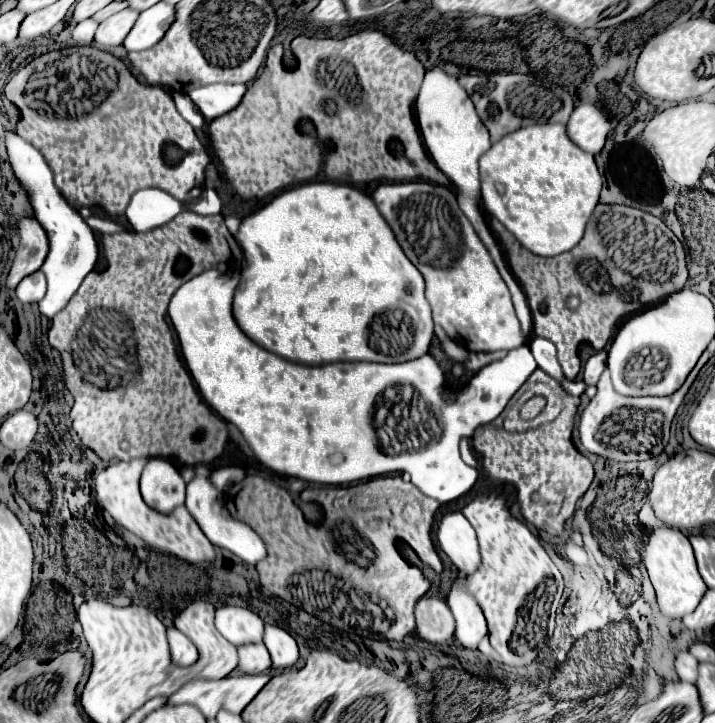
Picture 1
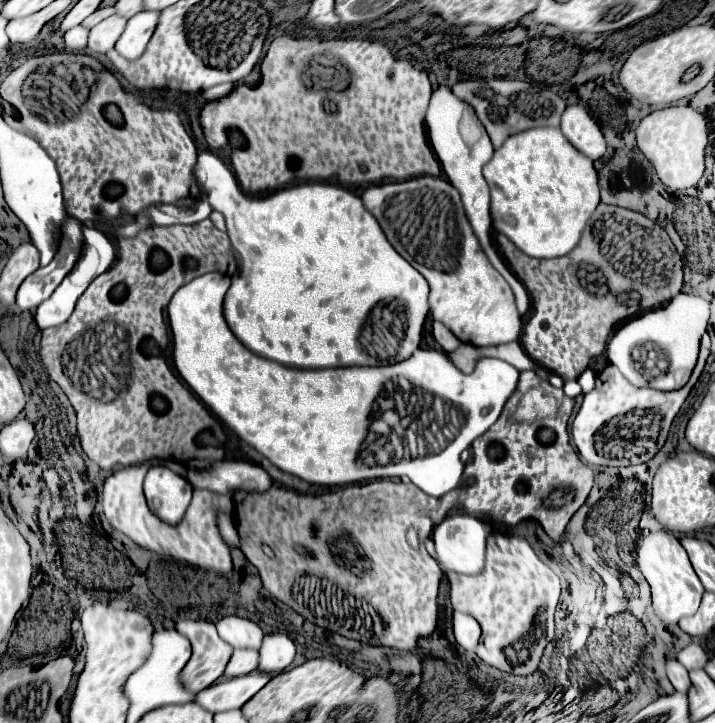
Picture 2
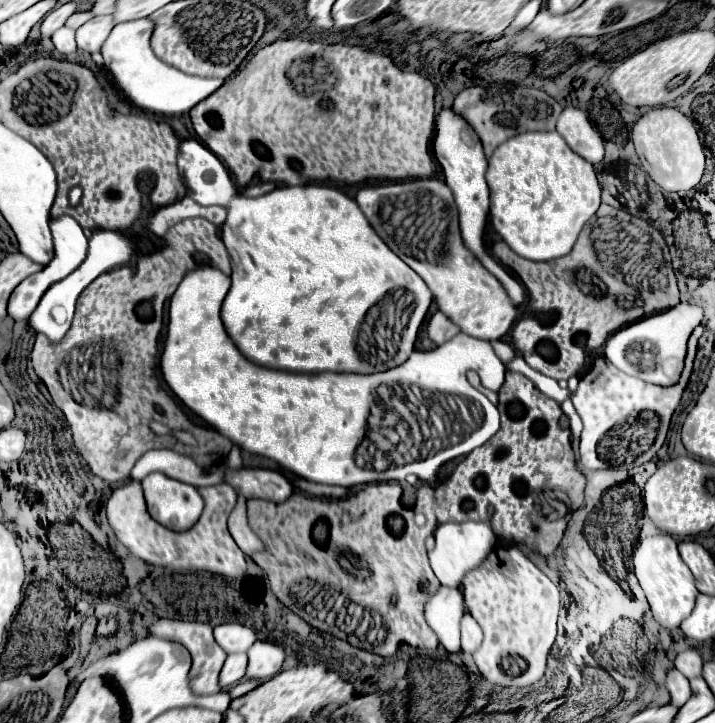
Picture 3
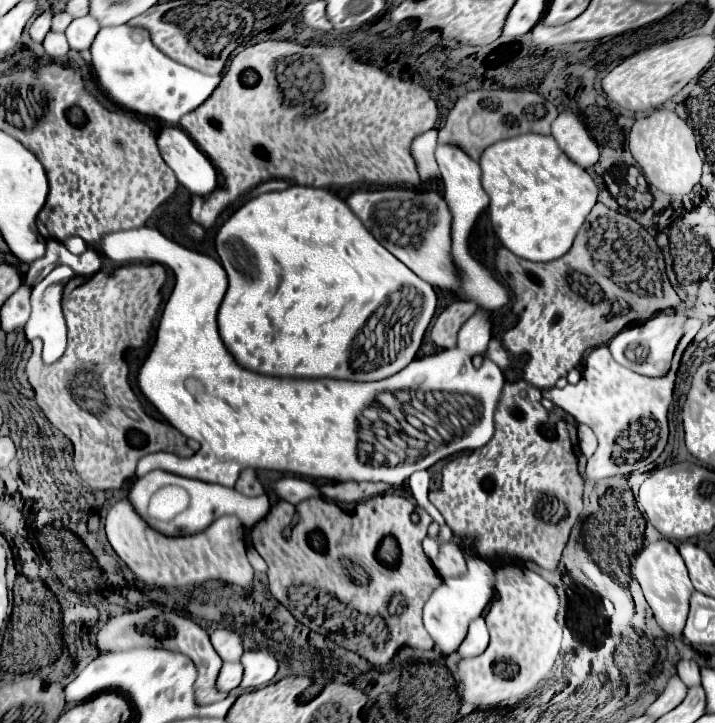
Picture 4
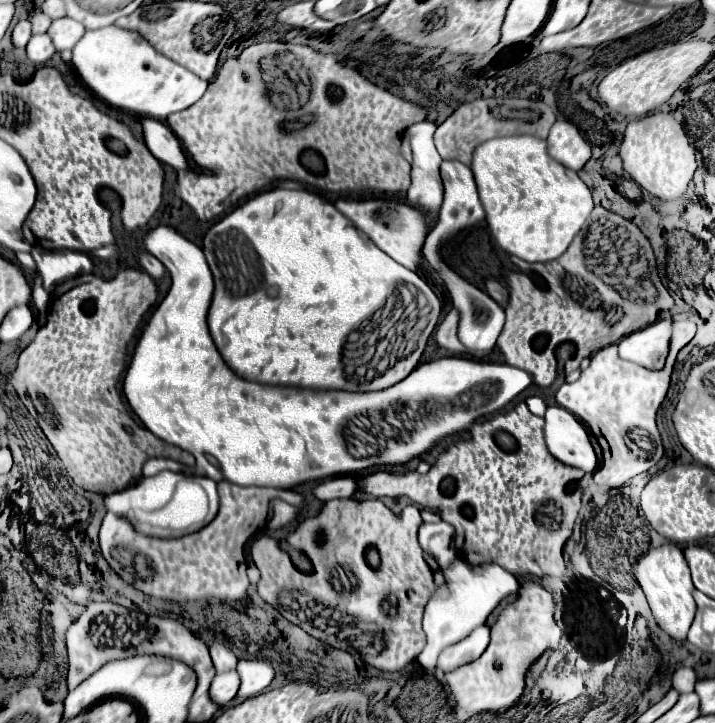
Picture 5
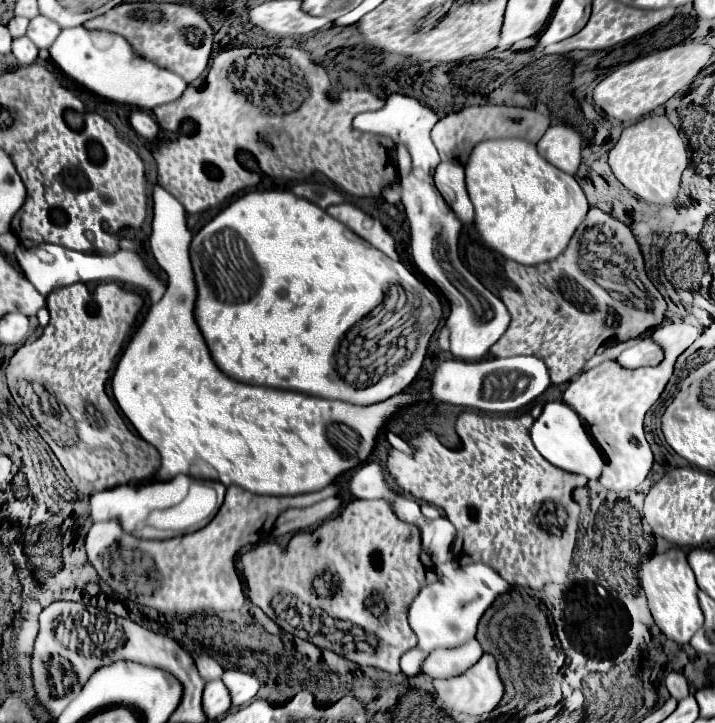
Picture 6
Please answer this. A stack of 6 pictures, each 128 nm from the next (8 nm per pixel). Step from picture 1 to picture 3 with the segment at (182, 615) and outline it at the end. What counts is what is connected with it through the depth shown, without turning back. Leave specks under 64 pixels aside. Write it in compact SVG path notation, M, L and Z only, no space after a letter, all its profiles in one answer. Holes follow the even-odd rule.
M160 618L156 624L152 624L150 630L152 630L152 636L176 640L176 642L188 646L188 650L192 654L192 665L189 676L195 682L195 684L190 684L192 692L196 692L196 694L216 694L216 692L220 692L218 674L220 674L222 664L226 660L226 652L216 644L216 640L212 636L212 626L210 624L206 624L206 622L184 622L184 620Z

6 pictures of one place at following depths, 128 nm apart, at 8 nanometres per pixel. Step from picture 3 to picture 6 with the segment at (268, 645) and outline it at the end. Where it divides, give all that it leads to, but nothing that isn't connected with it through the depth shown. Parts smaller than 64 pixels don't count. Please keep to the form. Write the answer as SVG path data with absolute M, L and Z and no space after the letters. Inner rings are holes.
M238 668L226 670L222 680L224 680L224 684L228 686L228 690L232 694L232 706L248 704L260 690L260 680L254 674L242 672Z

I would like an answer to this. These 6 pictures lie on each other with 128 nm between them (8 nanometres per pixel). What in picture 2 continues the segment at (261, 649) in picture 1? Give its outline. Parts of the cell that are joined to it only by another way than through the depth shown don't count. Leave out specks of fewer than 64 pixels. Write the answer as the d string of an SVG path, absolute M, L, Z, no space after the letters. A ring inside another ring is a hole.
M234 650L228 666L226 666L226 672L224 676L228 678L234 678L234 676L244 676L244 674L250 674L258 668L258 650Z

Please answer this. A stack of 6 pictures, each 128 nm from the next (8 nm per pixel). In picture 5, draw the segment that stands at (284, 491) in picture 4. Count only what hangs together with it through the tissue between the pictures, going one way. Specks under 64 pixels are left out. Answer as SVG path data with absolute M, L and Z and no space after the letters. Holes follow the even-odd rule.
M337 476L327 478L312 488L314 498L332 500L332 498L350 498L356 492L356 480L352 476Z

